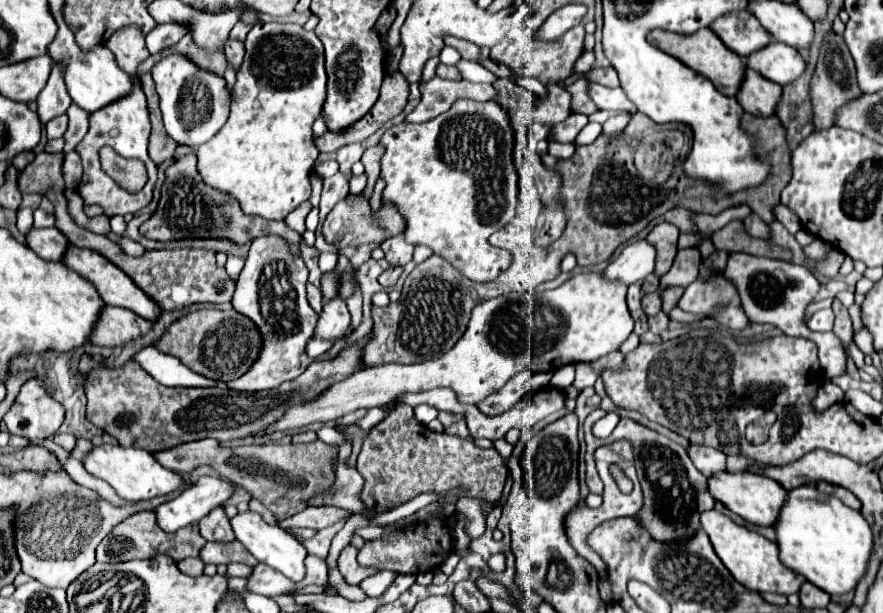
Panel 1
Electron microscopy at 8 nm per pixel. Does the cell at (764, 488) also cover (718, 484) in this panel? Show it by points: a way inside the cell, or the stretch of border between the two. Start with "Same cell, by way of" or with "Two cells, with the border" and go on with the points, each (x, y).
Same cell, by way of (741, 496)

